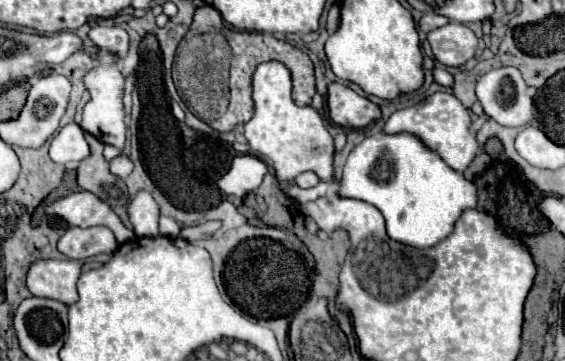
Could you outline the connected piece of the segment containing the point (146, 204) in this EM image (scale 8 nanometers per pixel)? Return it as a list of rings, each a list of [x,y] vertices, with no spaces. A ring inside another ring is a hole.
[[[133,198],[127,206],[129,220],[133,224],[135,236],[157,236],[157,220],[159,220],[159,206],[153,198]]]

